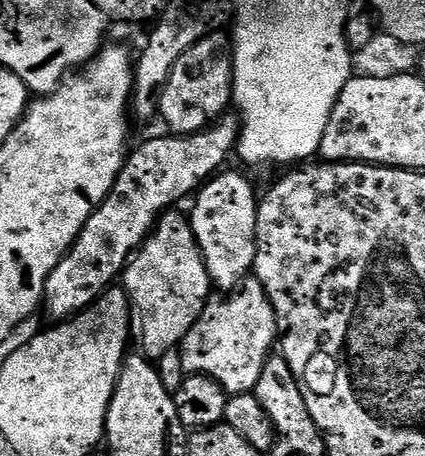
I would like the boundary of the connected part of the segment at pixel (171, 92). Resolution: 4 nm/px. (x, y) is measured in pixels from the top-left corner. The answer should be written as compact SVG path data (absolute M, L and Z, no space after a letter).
M214 31L208 33L191 51L183 51L179 55L179 63L171 71L167 83L161 92L159 102L160 120L165 120L165 125L170 134L179 137L190 137L192 133L197 133L201 129L208 129L210 125L221 120L226 116L228 107L233 101L233 43L228 32Z

